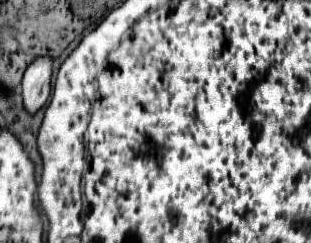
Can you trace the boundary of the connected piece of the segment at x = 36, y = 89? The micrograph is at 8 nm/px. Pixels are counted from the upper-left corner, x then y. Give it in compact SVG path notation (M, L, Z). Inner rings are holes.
M37 58L23 76L23 106L29 114L35 114L39 108L45 106L49 98L49 84L51 84L51 58Z

